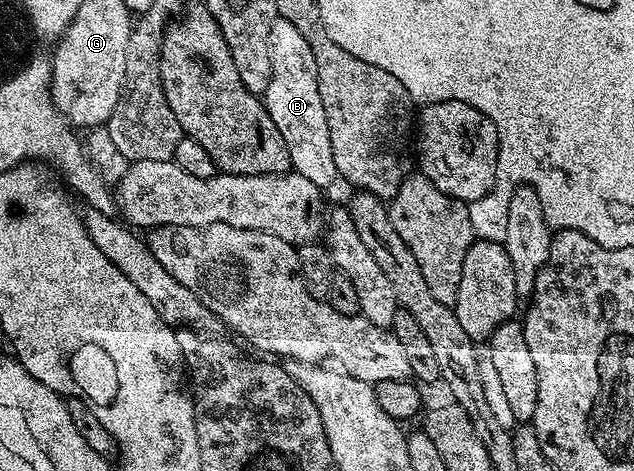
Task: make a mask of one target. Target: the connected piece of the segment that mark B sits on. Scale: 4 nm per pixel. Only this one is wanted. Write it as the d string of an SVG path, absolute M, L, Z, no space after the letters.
M276 16L269 26L269 62L271 77L265 93L269 118L281 130L281 138L289 150L294 171L327 190L339 171L333 162L333 146L329 142L329 122L325 122L325 106L321 106L321 94L317 91L317 62L305 34L285 18Z

